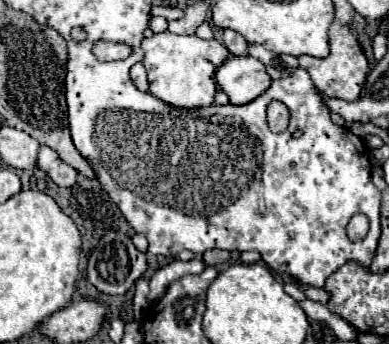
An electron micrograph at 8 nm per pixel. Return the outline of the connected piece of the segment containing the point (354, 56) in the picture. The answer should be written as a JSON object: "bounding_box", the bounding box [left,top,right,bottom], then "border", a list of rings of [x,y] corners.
{"bounding_box":[298,19,368,101],"border":[[[338,19],[332,21],[332,25],[328,29],[328,37],[330,37],[330,55],[324,57],[324,59],[302,55],[302,57],[298,57],[300,67],[308,71],[316,89],[322,95],[338,97],[338,99],[344,99],[344,101],[356,101],[360,97],[360,91],[362,91],[368,76],[368,61],[364,57],[364,53],[360,51],[358,39],[352,35],[350,27],[340,23]]]}

